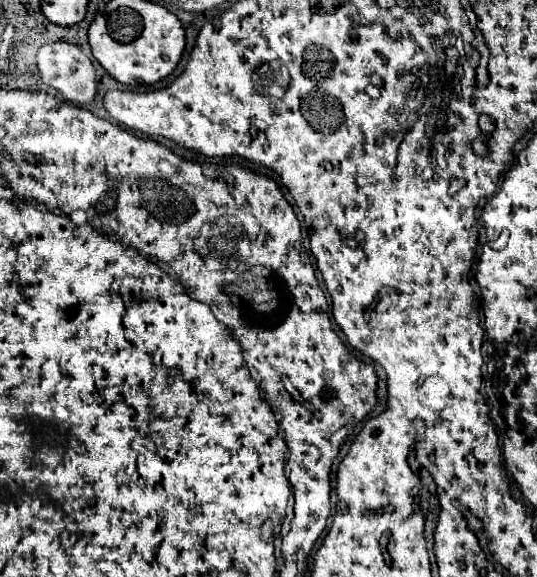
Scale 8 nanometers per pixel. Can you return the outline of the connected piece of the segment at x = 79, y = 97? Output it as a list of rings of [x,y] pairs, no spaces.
[[[48,43],[42,45],[38,51],[38,69],[42,75],[42,81],[50,87],[54,87],[58,93],[62,93],[62,97],[66,101],[78,103],[78,105],[86,105],[94,99],[96,95],[96,75],[94,75],[94,67],[92,61],[80,51],[78,45],[72,43]]]

